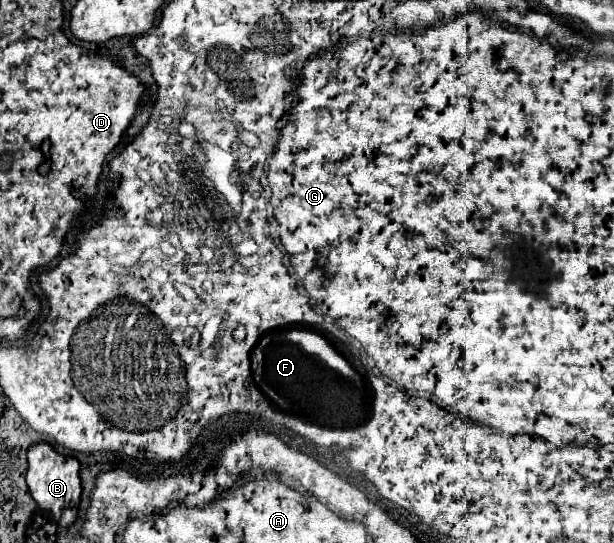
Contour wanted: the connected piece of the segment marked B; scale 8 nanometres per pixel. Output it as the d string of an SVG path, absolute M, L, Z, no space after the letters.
M36 442L28 448L28 472L26 482L30 488L32 498L38 502L42 510L46 510L60 526L70 526L78 514L80 502L80 478L78 478L80 464L72 456L58 454L50 444Z

